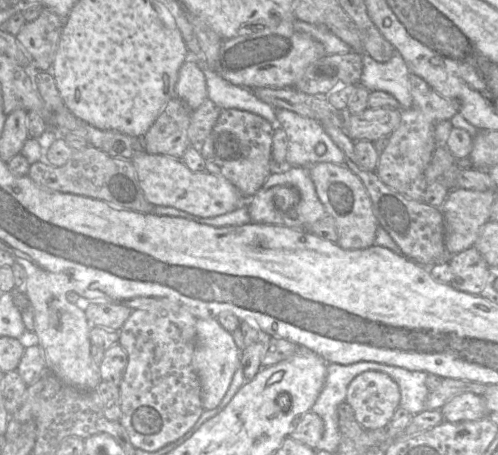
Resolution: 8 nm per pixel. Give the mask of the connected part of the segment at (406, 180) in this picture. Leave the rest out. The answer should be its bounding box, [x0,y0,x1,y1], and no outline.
[375,73,459,201]

